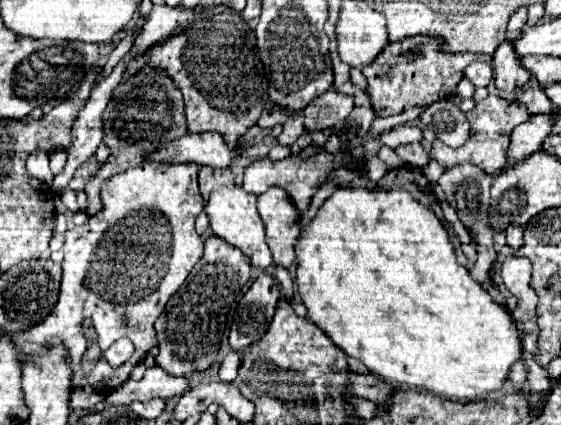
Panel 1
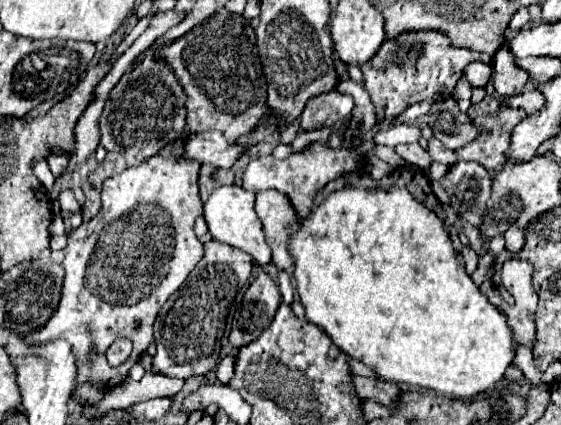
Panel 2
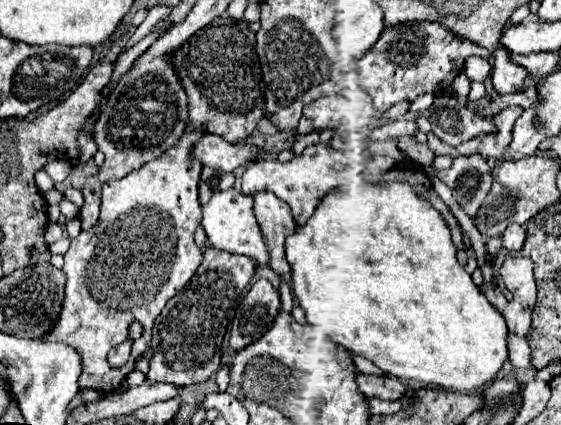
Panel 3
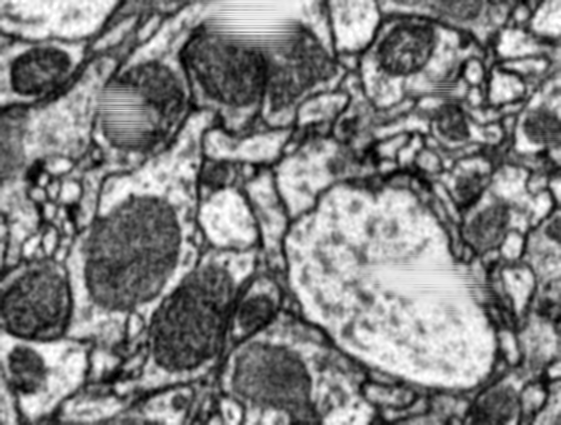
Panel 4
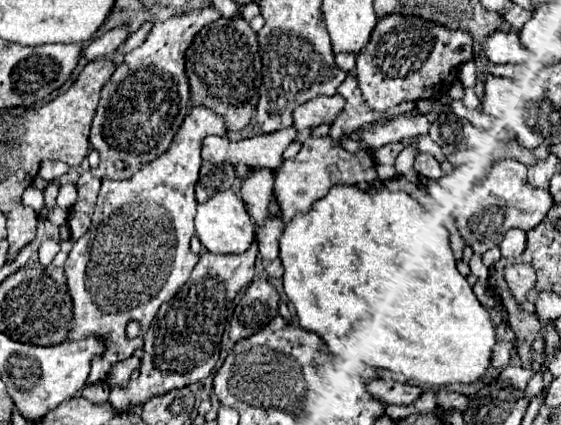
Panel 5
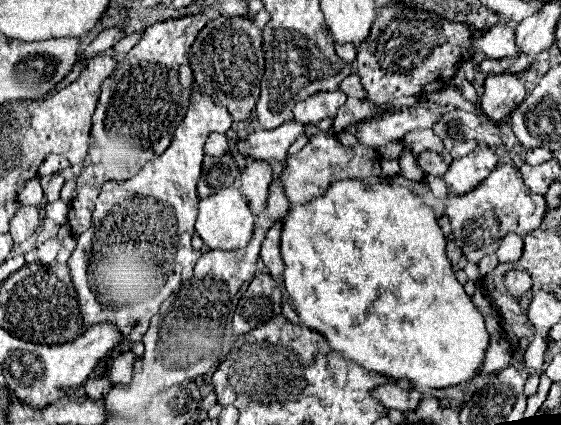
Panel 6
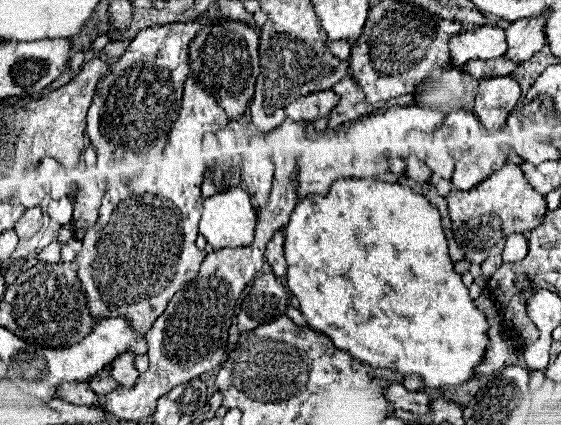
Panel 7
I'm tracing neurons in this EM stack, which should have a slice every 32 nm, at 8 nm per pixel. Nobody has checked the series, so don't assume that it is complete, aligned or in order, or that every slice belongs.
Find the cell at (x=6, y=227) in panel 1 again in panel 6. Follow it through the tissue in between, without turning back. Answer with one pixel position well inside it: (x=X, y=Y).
(x=9, y=143)

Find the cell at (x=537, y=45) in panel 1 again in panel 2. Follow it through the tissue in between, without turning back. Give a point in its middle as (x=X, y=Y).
(x=536, y=40)

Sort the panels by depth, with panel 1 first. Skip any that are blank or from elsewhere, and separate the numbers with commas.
1, 2, 3, 4, 5, 6, 7

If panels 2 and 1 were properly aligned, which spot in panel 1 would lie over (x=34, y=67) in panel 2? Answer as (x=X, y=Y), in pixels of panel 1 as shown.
(x=34, y=67)

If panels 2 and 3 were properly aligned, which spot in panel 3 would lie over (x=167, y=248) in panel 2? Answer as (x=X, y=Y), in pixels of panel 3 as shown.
(x=167, y=253)

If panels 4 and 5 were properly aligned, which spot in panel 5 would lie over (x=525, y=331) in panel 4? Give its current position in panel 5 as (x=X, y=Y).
(x=527, y=327)

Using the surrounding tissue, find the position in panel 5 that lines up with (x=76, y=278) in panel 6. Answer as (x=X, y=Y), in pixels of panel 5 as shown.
(x=74, y=282)

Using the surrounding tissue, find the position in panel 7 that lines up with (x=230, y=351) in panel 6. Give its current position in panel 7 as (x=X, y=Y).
(x=235, y=350)

